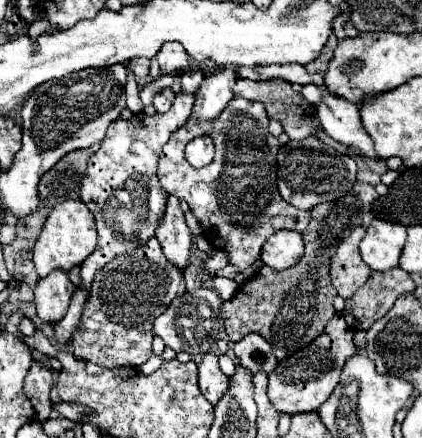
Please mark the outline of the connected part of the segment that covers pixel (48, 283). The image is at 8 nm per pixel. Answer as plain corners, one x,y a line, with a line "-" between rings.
53,271
51,275
39,279
35,287
35,307
39,319
51,325
61,321
69,309
75,289
77,287
69,281
65,271

